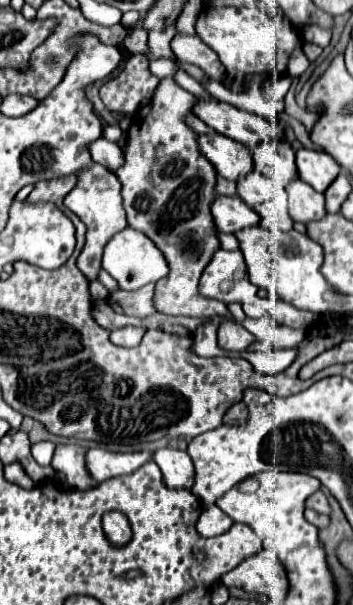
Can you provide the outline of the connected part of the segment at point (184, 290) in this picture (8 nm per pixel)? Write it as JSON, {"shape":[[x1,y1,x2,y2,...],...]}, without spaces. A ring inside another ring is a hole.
{"shape":[[172,78,160,80,152,102,138,110,130,124,126,162,116,170,116,176,122,184,128,226,144,232,170,266,170,274,162,282,156,282,154,308,168,316,222,316,234,320,226,304,208,300,198,292,198,280,220,248,220,242,214,220,210,218,210,202,216,196,216,174,210,162,198,154,198,134,182,122,190,114,190,106,194,106,190,92,182,90]]}

